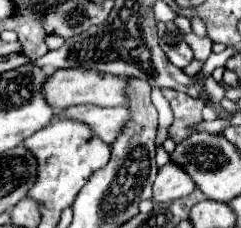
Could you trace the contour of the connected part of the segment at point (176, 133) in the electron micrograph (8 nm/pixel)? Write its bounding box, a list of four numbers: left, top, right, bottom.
[162,90,204,142]

